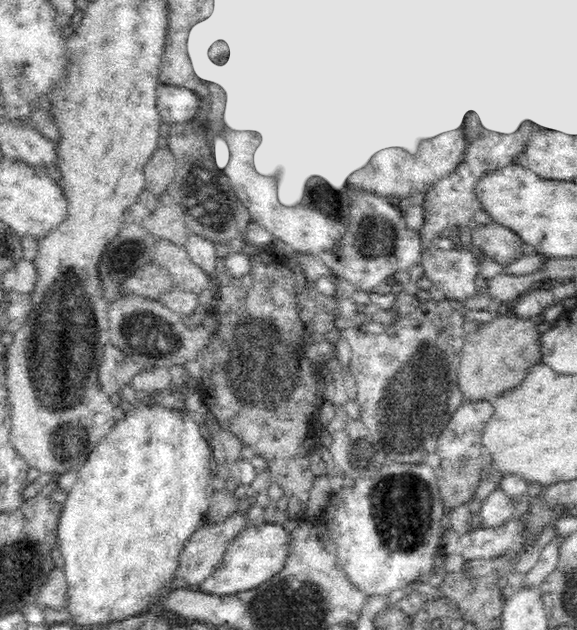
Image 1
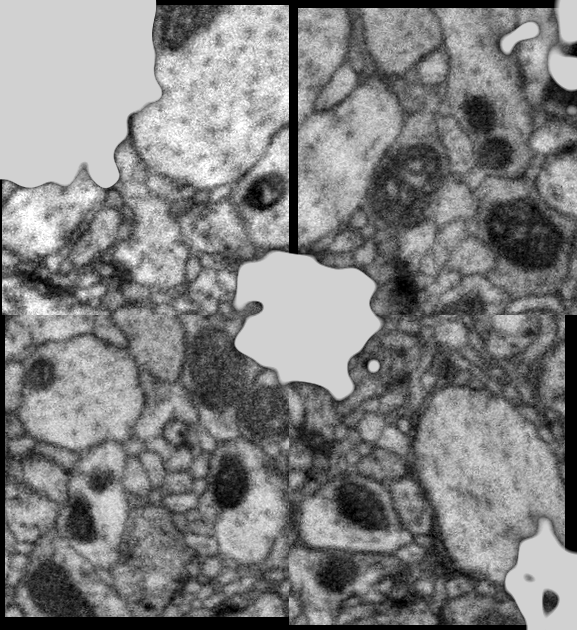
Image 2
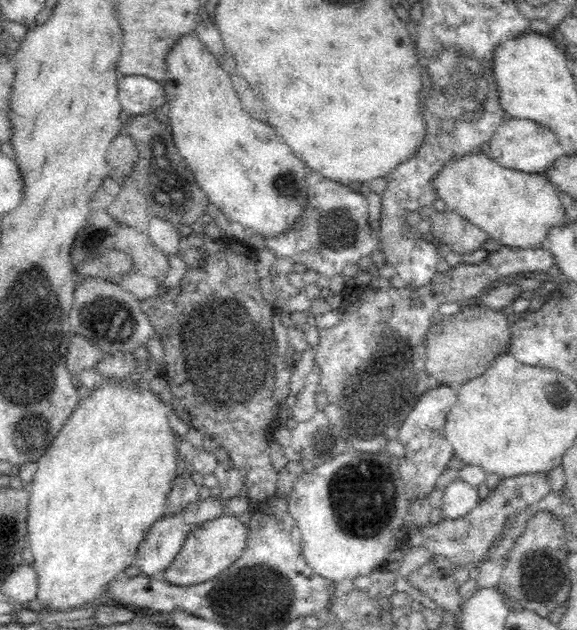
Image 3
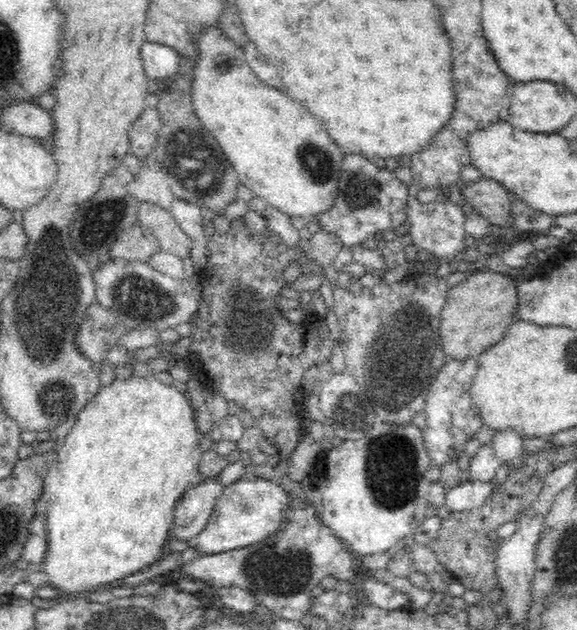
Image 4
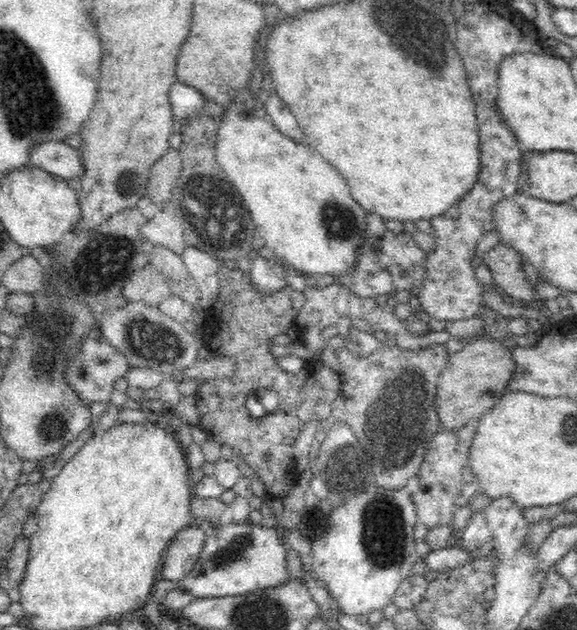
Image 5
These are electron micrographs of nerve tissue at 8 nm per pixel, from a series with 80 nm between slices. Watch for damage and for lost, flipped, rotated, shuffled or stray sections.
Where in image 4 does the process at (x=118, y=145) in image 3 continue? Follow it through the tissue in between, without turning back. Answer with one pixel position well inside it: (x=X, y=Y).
(x=143, y=132)

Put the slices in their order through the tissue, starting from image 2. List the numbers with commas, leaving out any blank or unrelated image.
2, 5, 4, 1, 3

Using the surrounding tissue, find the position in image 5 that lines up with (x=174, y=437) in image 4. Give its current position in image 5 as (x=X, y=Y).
(x=167, y=479)

